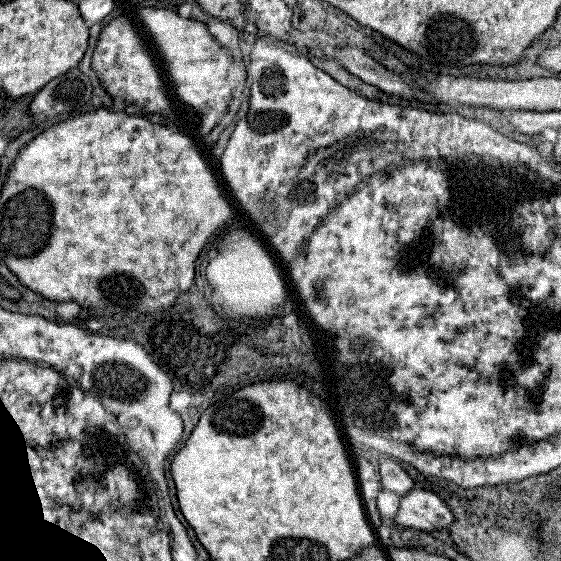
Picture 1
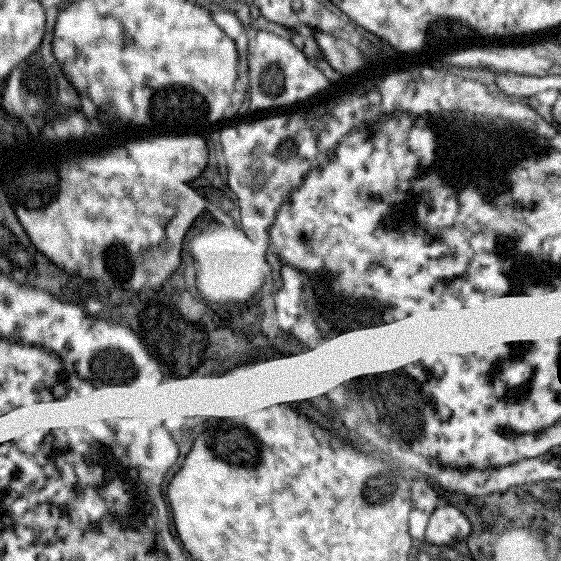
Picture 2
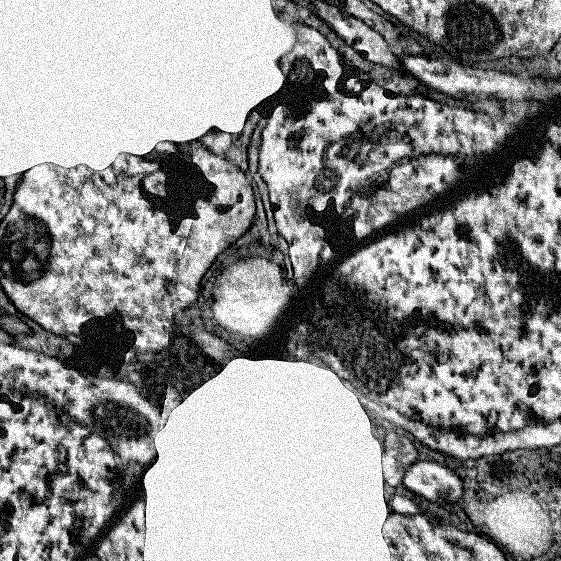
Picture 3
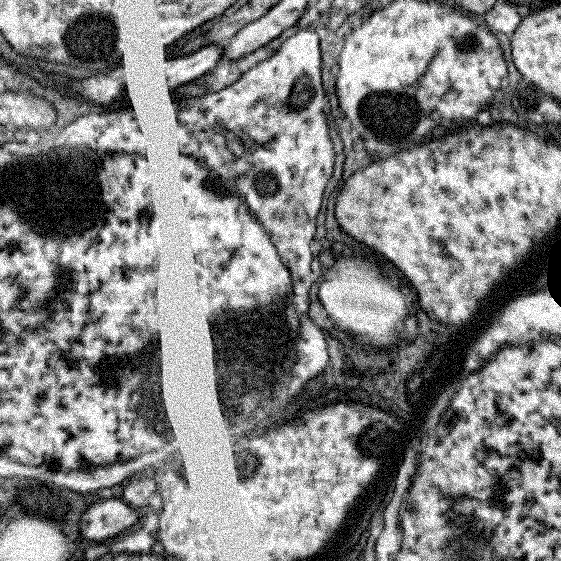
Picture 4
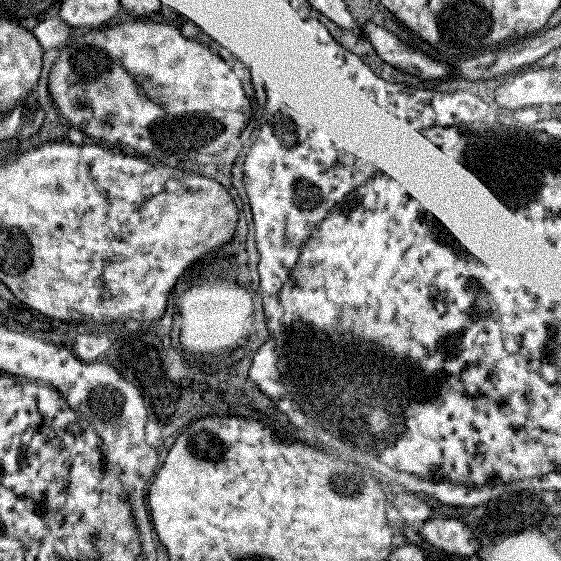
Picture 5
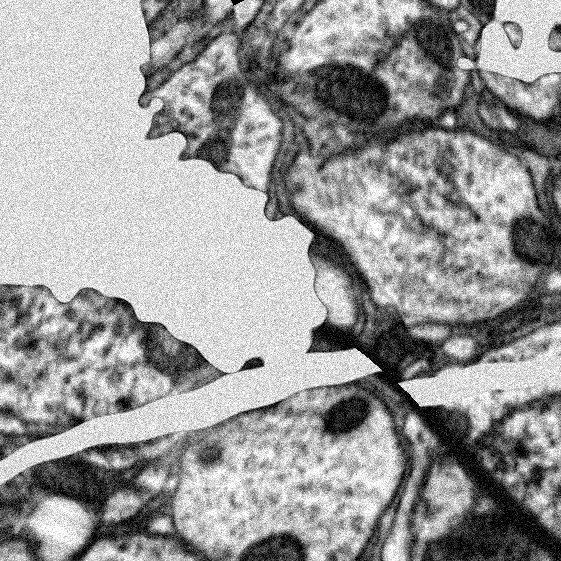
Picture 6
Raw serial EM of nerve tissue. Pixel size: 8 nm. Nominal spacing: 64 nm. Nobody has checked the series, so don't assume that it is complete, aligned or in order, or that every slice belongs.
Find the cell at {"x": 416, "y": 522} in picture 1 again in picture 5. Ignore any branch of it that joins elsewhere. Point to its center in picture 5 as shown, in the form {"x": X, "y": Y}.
{"x": 450, "y": 536}

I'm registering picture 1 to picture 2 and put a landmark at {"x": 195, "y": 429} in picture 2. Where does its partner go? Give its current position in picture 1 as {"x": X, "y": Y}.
{"x": 202, "y": 408}

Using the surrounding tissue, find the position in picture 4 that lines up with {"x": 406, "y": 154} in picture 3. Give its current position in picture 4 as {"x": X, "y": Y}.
{"x": 191, "y": 155}

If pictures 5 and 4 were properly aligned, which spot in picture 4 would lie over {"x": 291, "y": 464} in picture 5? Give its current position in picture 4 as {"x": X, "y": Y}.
{"x": 292, "y": 451}

